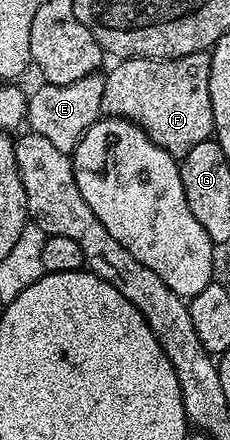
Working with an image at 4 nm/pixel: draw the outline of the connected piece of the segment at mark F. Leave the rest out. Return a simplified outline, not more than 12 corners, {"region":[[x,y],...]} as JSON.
{"region":[[207,51],[123,58],[103,115],[181,160],[214,133]]}

